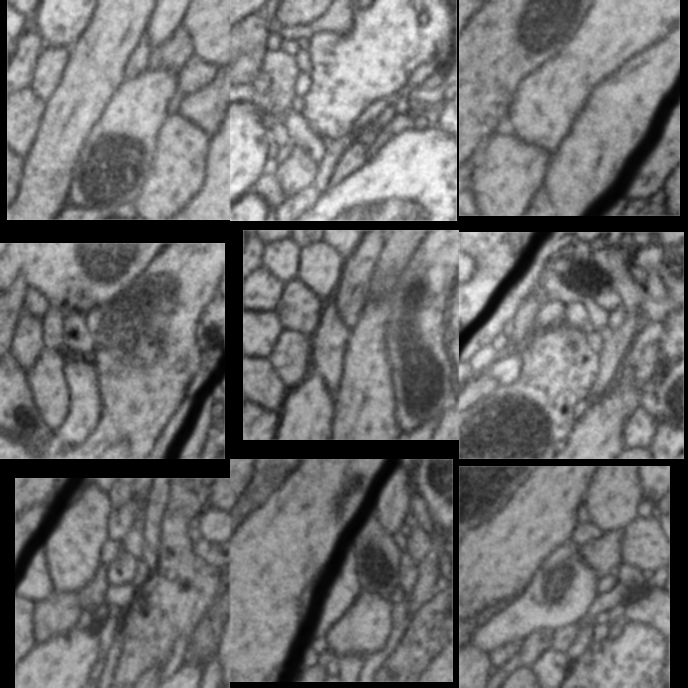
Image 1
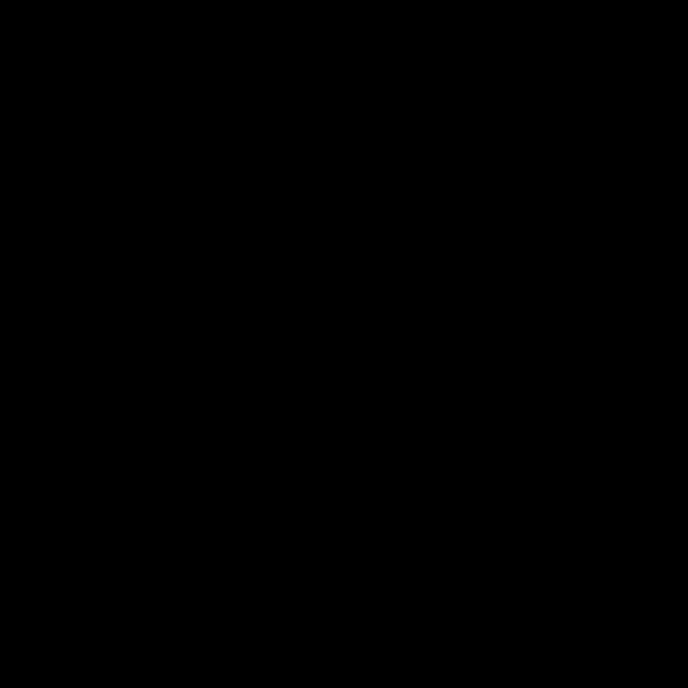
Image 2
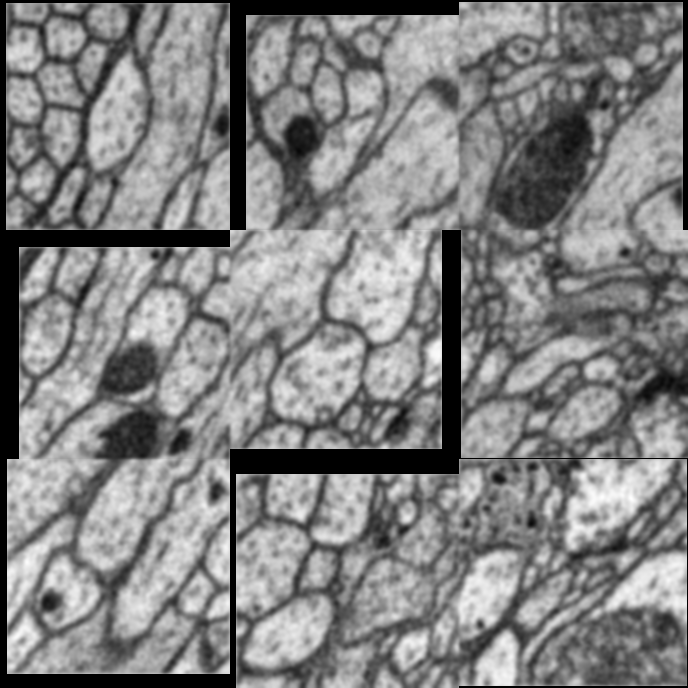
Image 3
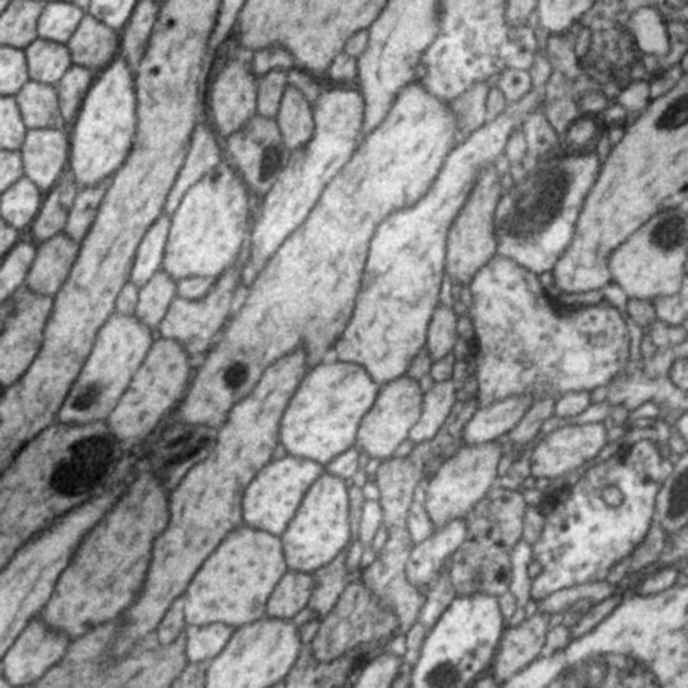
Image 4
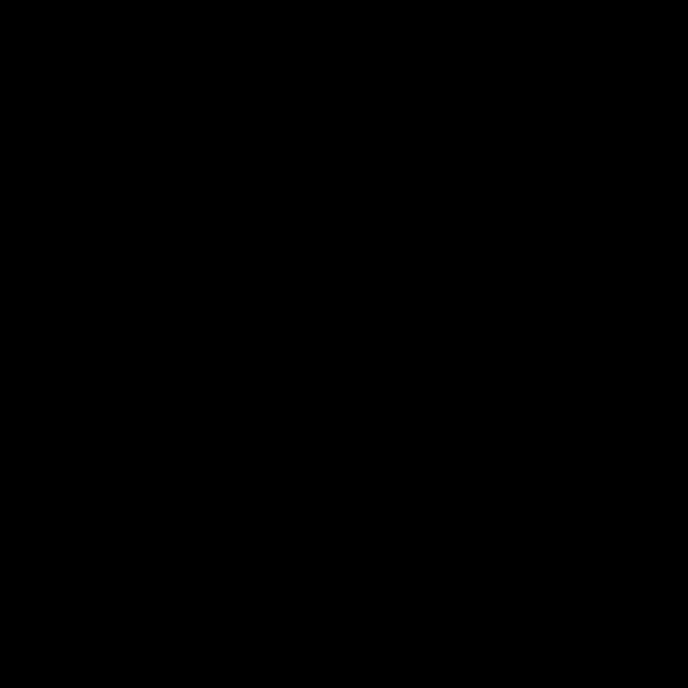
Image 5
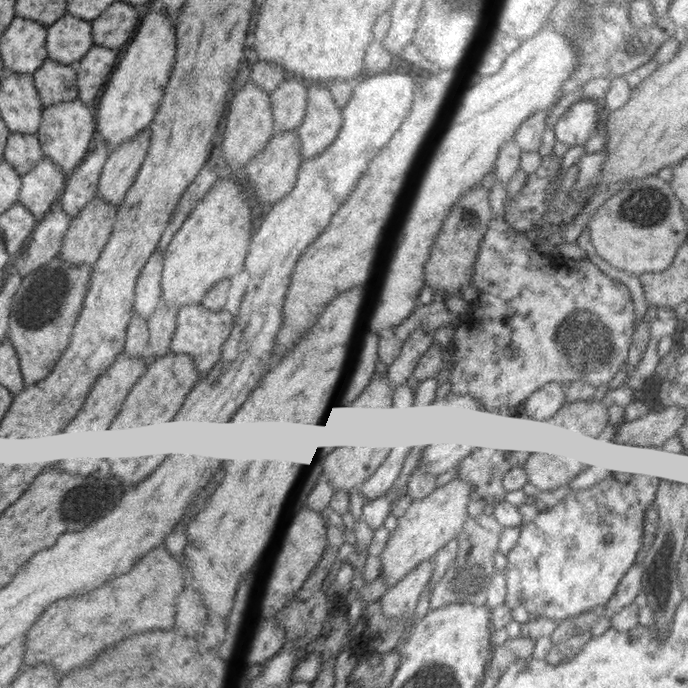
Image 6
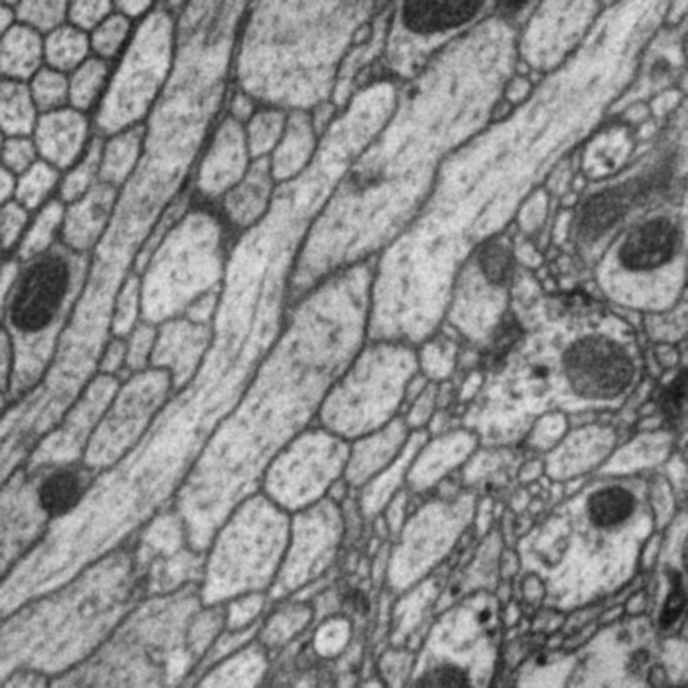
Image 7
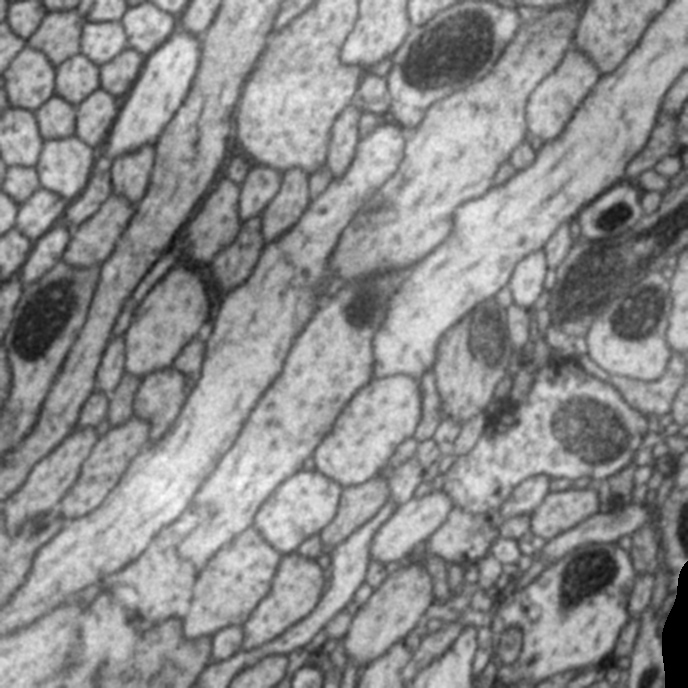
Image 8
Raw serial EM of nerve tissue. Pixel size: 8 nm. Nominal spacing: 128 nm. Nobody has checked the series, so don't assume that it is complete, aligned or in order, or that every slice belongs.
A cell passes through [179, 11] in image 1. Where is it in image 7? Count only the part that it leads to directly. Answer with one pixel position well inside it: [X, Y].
[127, 314]

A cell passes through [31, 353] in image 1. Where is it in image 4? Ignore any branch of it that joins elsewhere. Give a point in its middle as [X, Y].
[271, 87]

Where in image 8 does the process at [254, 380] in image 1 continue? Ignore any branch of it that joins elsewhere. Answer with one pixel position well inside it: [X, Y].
[57, 118]

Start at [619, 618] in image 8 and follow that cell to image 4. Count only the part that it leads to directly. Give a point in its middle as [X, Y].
[582, 538]

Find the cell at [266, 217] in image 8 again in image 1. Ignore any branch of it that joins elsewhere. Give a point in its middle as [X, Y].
[48, 382]

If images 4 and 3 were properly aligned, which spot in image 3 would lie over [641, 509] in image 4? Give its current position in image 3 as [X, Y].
[659, 473]

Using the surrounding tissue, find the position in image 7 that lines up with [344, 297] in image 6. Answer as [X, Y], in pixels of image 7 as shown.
[318, 304]

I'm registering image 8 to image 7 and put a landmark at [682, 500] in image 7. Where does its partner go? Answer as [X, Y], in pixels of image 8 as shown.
[663, 565]

